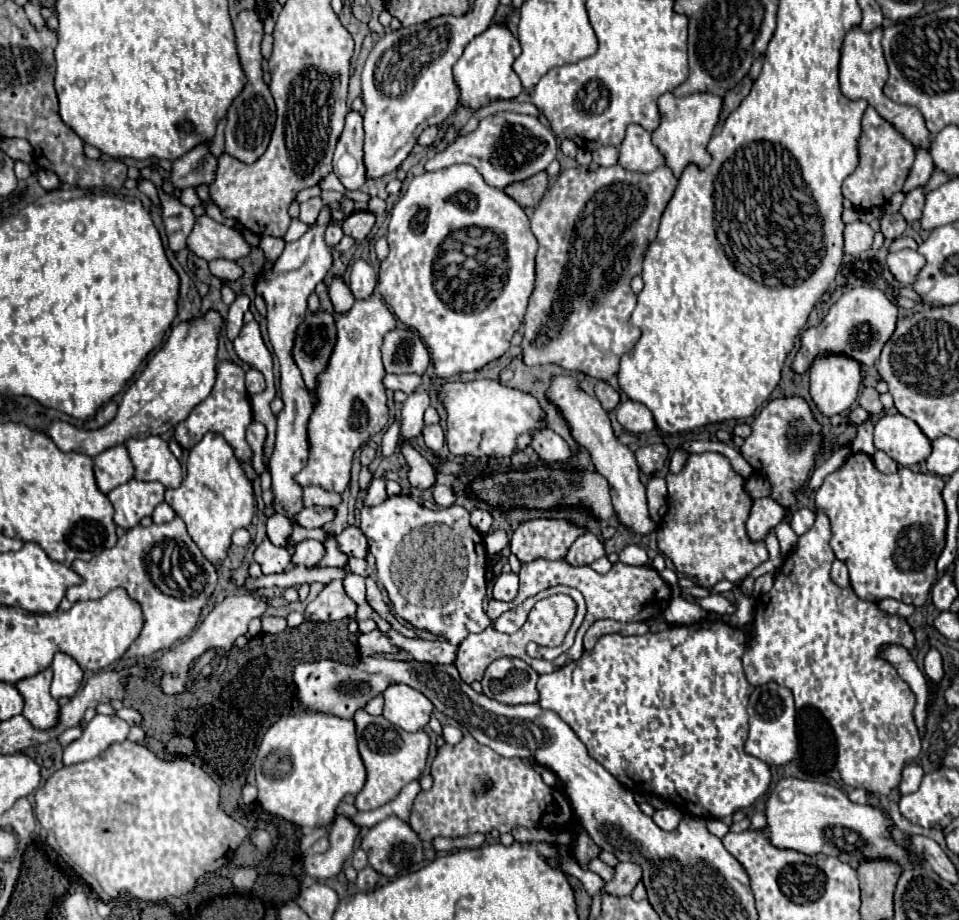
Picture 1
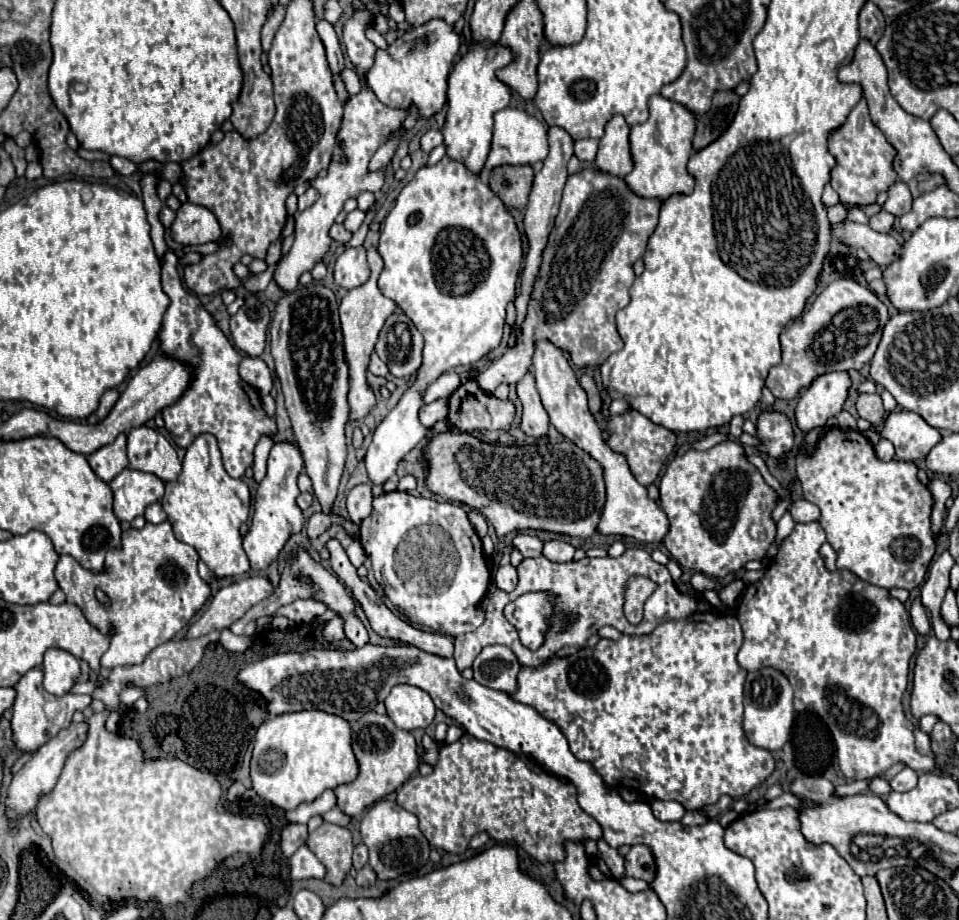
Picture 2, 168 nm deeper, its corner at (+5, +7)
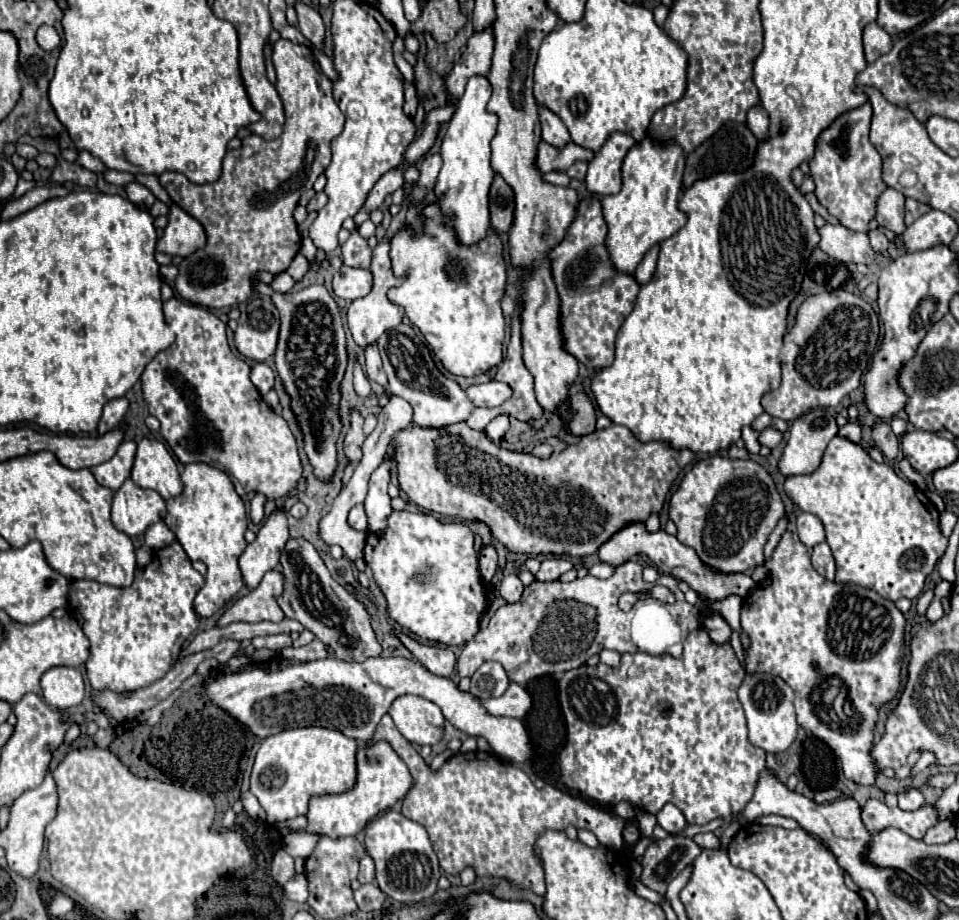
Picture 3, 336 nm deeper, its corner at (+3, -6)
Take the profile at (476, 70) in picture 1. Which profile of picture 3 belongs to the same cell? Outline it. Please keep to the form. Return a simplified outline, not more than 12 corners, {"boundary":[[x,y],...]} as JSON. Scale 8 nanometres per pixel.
{"boundary":[[487,77],[469,79],[441,143],[435,193],[459,241],[489,229]]}

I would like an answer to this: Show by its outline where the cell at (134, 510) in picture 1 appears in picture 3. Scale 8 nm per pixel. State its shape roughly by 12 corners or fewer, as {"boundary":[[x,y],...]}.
{"boundary":[[127,479],[115,491],[111,521],[129,537],[165,517],[153,489]]}

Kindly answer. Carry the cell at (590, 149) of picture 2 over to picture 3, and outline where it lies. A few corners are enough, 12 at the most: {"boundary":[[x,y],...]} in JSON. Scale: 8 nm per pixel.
{"boundary":[[575,161],[567,175],[579,181],[587,175],[587,161]]}

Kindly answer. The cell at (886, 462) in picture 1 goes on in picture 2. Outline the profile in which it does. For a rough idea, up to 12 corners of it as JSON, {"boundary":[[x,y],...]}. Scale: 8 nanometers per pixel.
{"boundary":[[889,440],[875,444],[875,454],[881,460],[895,458],[895,446]]}

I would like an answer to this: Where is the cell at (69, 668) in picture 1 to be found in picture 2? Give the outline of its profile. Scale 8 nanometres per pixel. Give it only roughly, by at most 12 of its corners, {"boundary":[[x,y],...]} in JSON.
{"boundary":[[59,648],[43,660],[43,688],[63,696],[77,682],[79,660]]}

